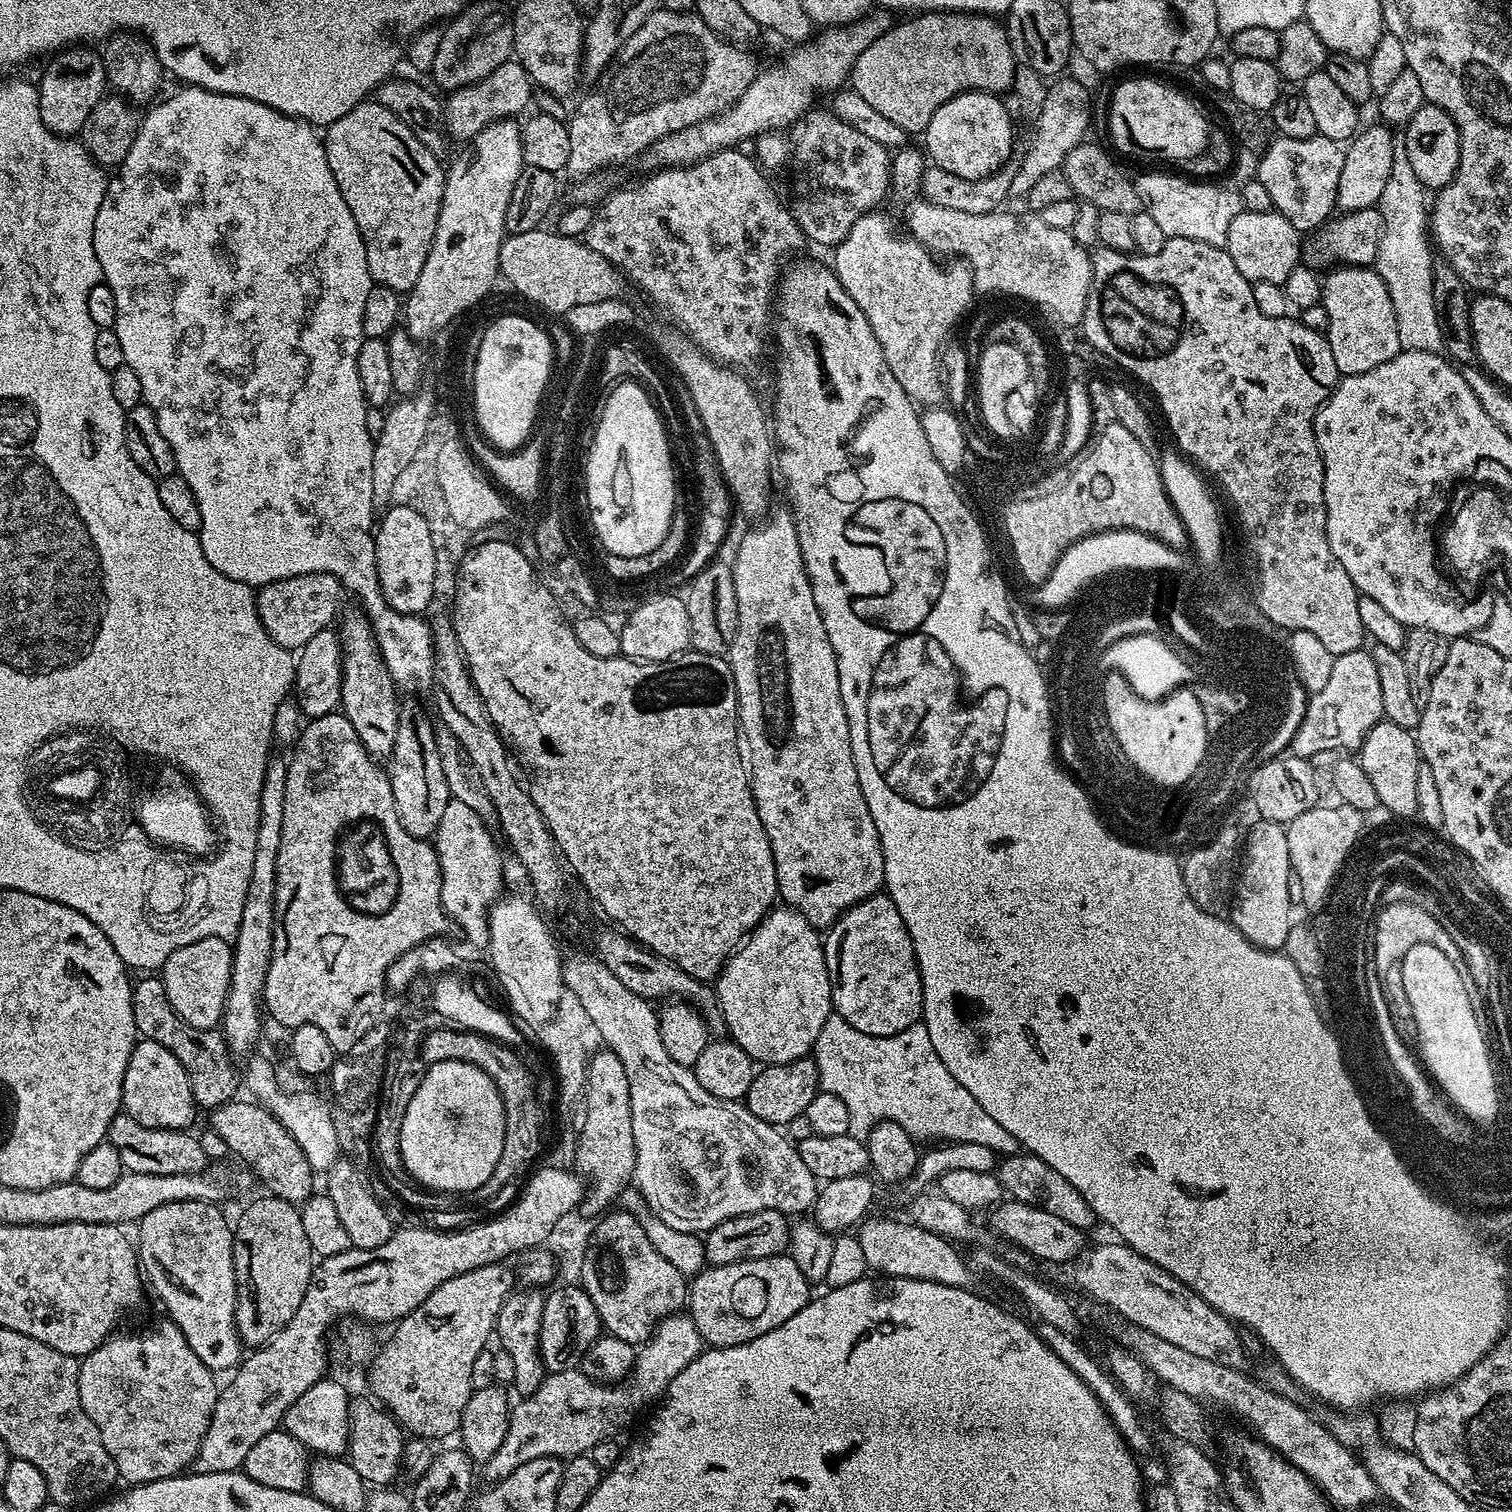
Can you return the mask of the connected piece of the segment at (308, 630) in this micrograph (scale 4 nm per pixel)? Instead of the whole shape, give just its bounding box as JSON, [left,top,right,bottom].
[257,572,342,650]

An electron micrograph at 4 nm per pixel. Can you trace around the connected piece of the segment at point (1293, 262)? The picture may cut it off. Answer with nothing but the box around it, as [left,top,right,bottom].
[1226,210,1302,286]

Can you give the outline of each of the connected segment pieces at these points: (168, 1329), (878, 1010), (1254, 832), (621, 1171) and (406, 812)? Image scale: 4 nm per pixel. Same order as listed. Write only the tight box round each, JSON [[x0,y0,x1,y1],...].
[[78,1318,218,1485],[822,894,924,1036],[1234,819,1294,950],[574,1050,636,1209],[390,704,452,838]]

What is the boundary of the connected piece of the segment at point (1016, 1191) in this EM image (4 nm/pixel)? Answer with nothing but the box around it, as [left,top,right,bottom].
[994,1153,1097,1232]

